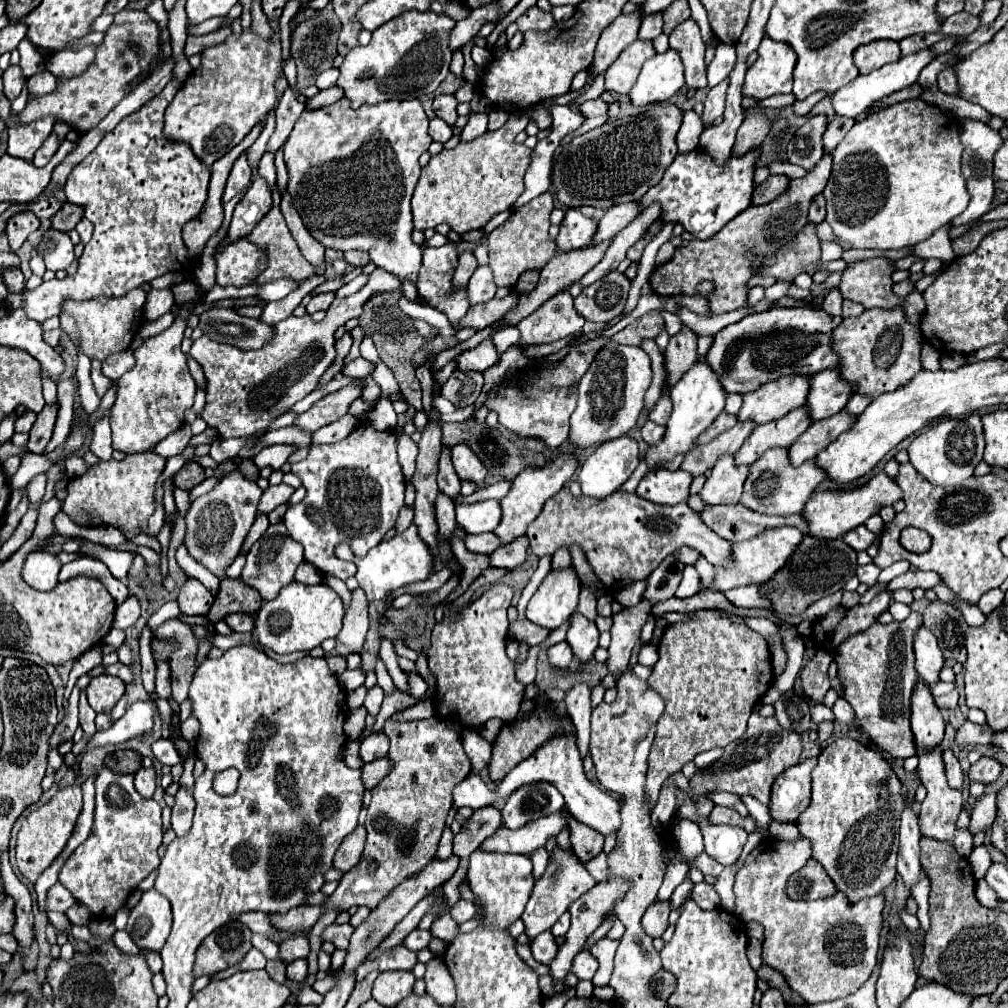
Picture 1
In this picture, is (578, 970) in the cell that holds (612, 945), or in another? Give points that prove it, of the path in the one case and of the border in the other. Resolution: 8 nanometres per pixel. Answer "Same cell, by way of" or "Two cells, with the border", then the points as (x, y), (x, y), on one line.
Two cells, with the border (589, 950), (589, 952), (591, 952), (591, 954), (597, 959), (597, 962), (599, 963), (597, 973), (595, 974), (595, 977), (592, 980)

